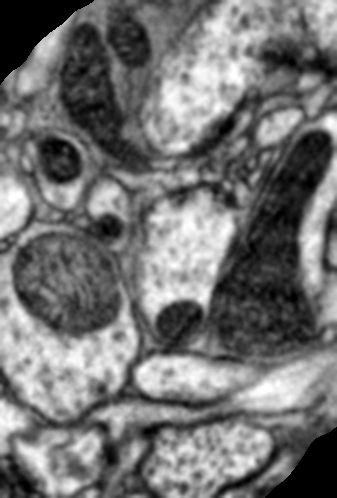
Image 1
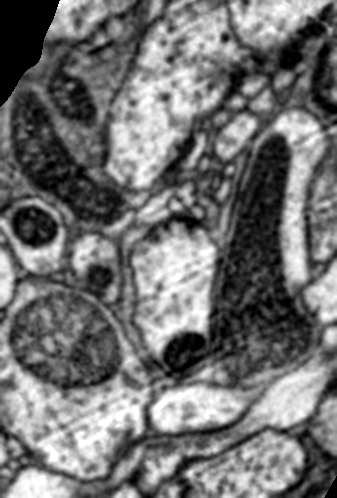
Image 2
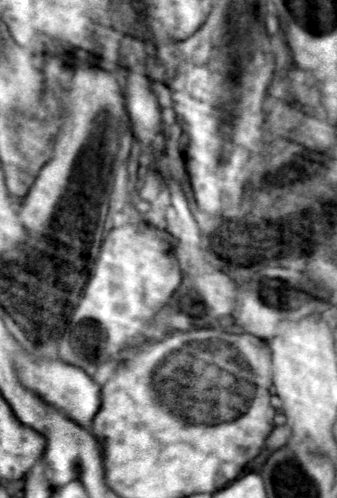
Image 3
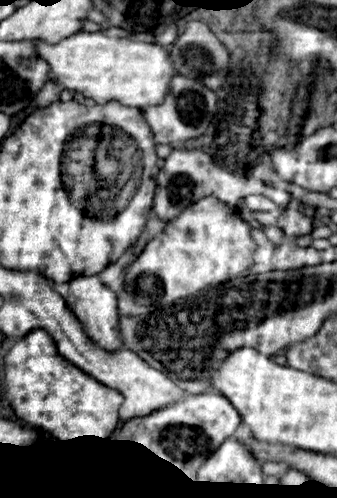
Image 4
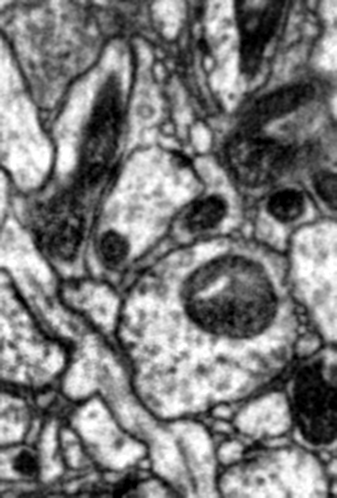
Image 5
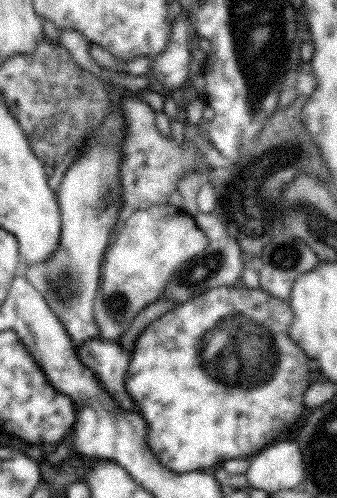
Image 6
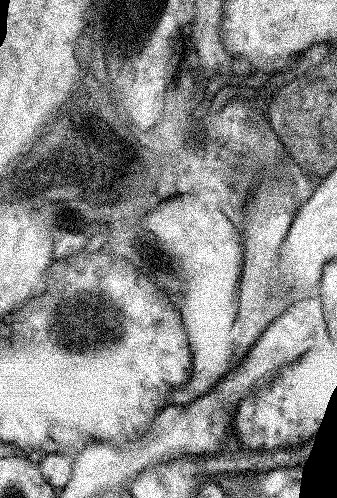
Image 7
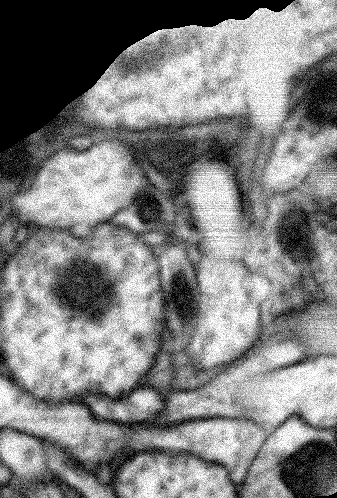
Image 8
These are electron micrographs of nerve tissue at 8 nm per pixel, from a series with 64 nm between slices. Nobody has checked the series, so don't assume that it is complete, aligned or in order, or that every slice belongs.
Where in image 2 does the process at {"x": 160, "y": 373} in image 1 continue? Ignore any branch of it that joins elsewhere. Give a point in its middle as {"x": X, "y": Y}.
{"x": 203, "y": 406}

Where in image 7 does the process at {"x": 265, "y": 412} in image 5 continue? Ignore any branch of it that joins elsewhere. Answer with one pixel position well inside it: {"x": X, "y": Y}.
{"x": 19, "y": 422}

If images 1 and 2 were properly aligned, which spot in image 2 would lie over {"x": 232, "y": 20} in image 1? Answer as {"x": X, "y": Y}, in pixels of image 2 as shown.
{"x": 163, "y": 49}

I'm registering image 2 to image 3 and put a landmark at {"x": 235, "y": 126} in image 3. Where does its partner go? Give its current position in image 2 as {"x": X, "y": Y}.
{"x": 154, "y": 97}

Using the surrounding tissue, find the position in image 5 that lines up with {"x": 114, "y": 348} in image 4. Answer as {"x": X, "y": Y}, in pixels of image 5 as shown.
{"x": 51, "y": 281}

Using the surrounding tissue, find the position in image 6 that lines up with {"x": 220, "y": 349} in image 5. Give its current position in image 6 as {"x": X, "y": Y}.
{"x": 228, "y": 404}

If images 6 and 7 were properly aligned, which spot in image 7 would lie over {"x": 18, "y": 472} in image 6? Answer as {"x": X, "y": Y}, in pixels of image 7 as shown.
{"x": 276, "y": 486}

